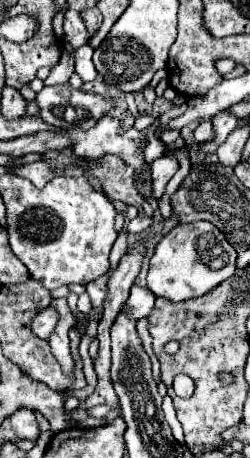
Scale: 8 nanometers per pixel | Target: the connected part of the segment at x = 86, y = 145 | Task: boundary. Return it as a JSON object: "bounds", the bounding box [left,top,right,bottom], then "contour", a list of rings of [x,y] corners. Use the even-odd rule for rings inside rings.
{"bounds":[59,114,147,170],"contour":[[[105,114],[91,130],[59,130],[59,134],[71,134],[75,142],[73,152],[85,160],[99,160],[105,154],[119,156],[133,170],[139,170],[145,164],[145,146],[147,136],[135,126],[129,130],[121,128],[121,120]]]}

